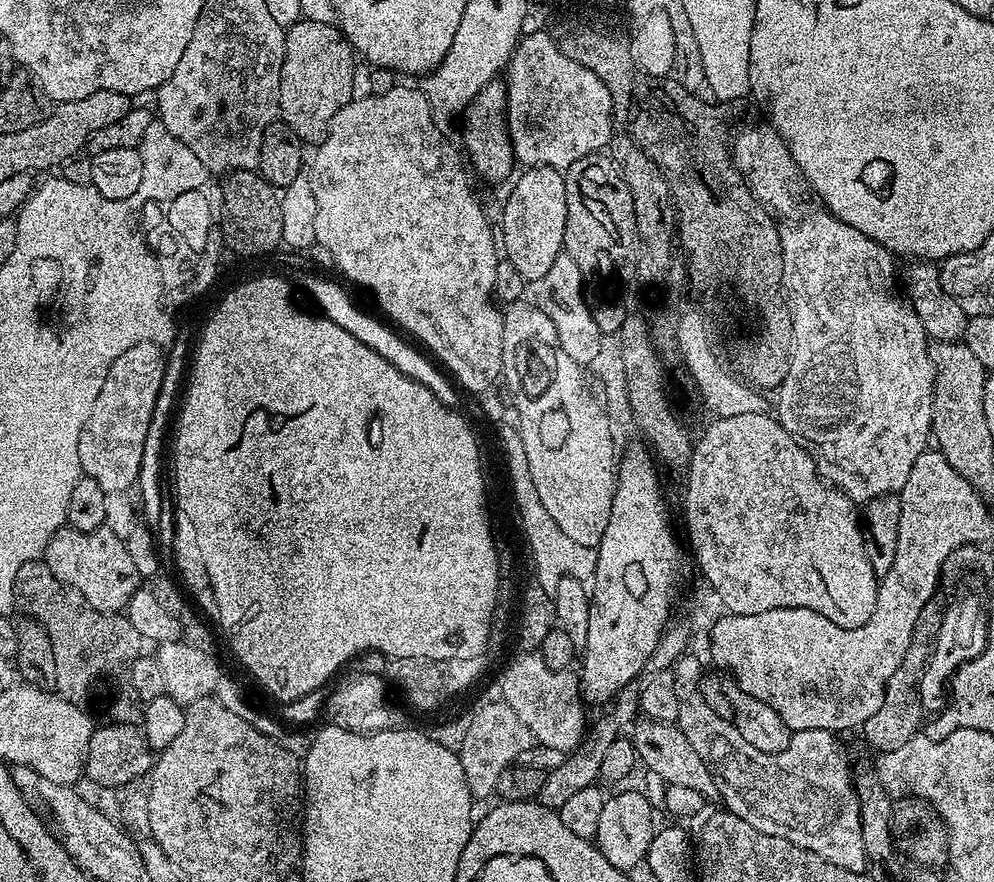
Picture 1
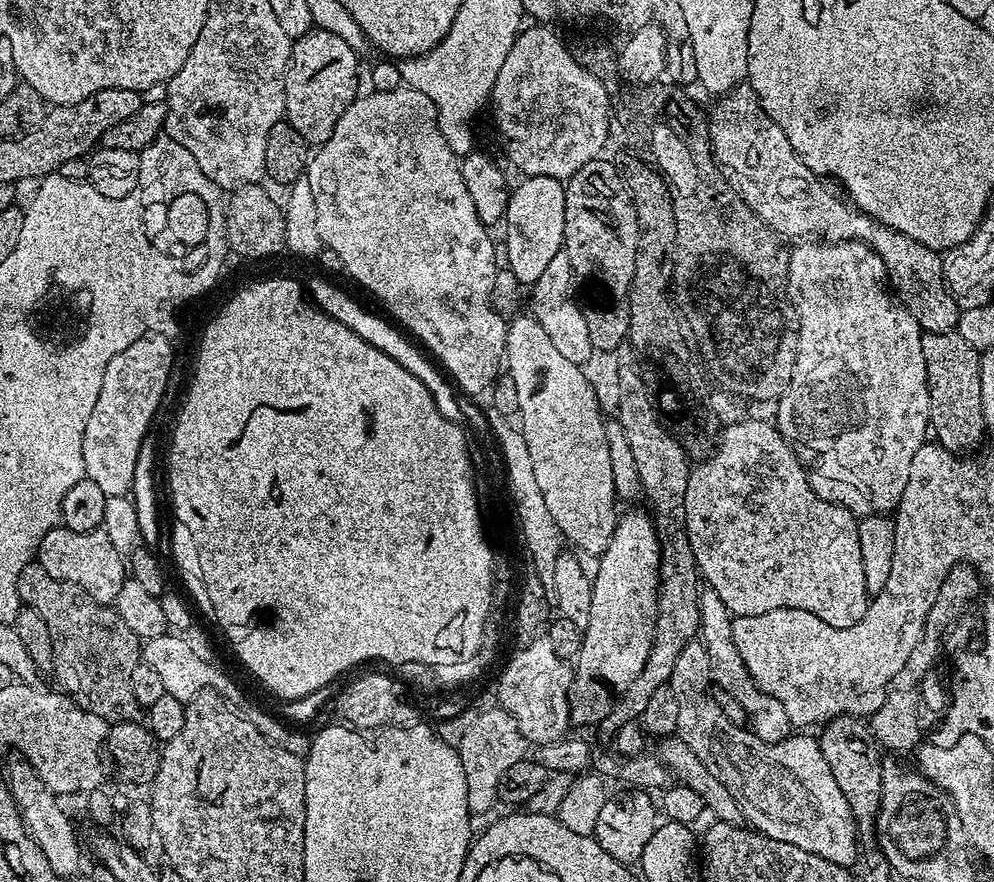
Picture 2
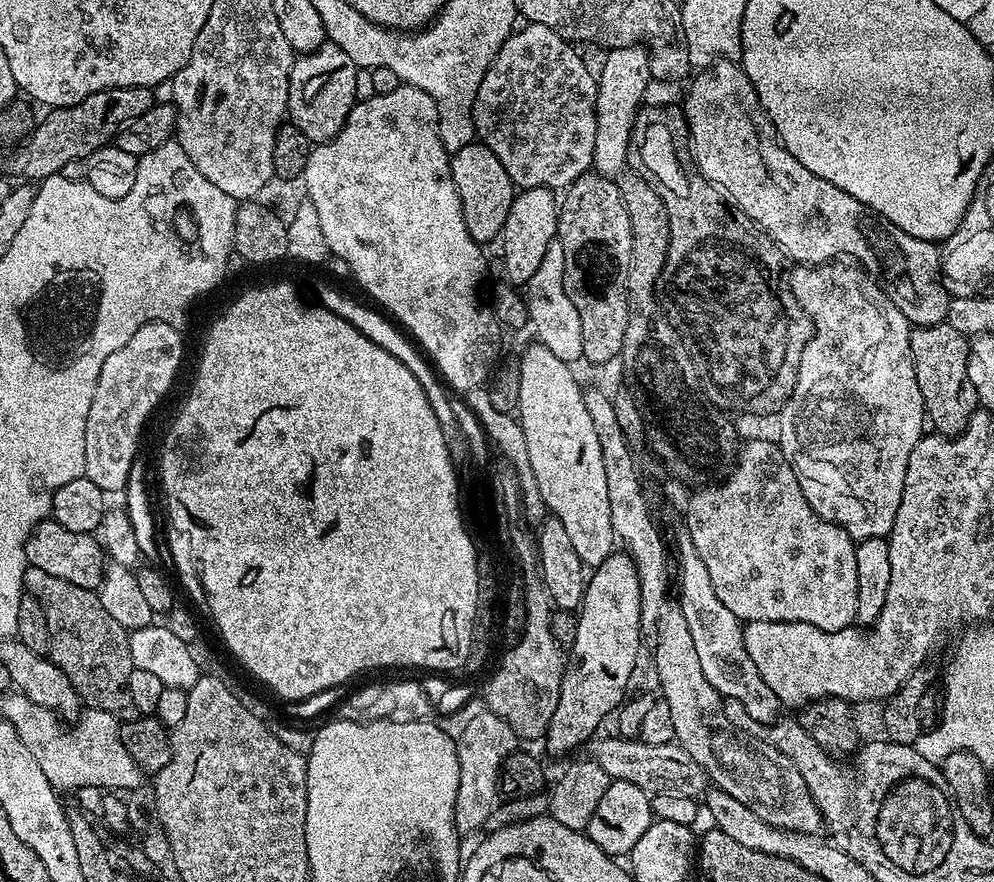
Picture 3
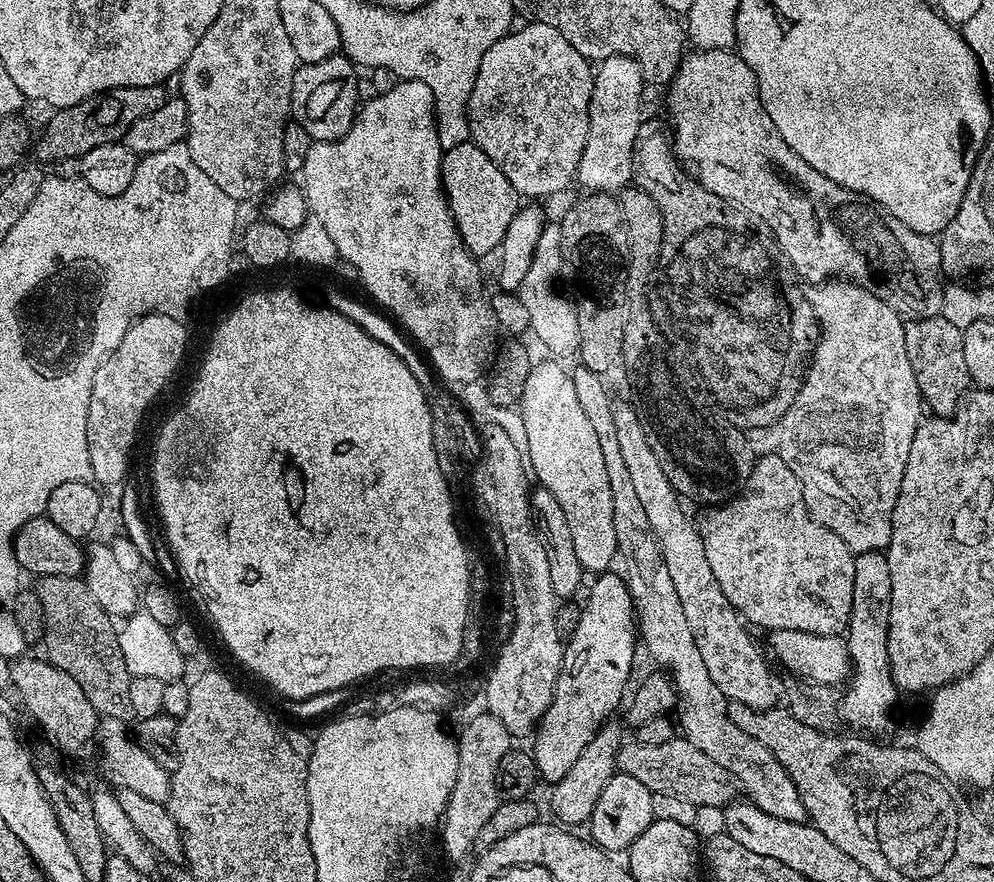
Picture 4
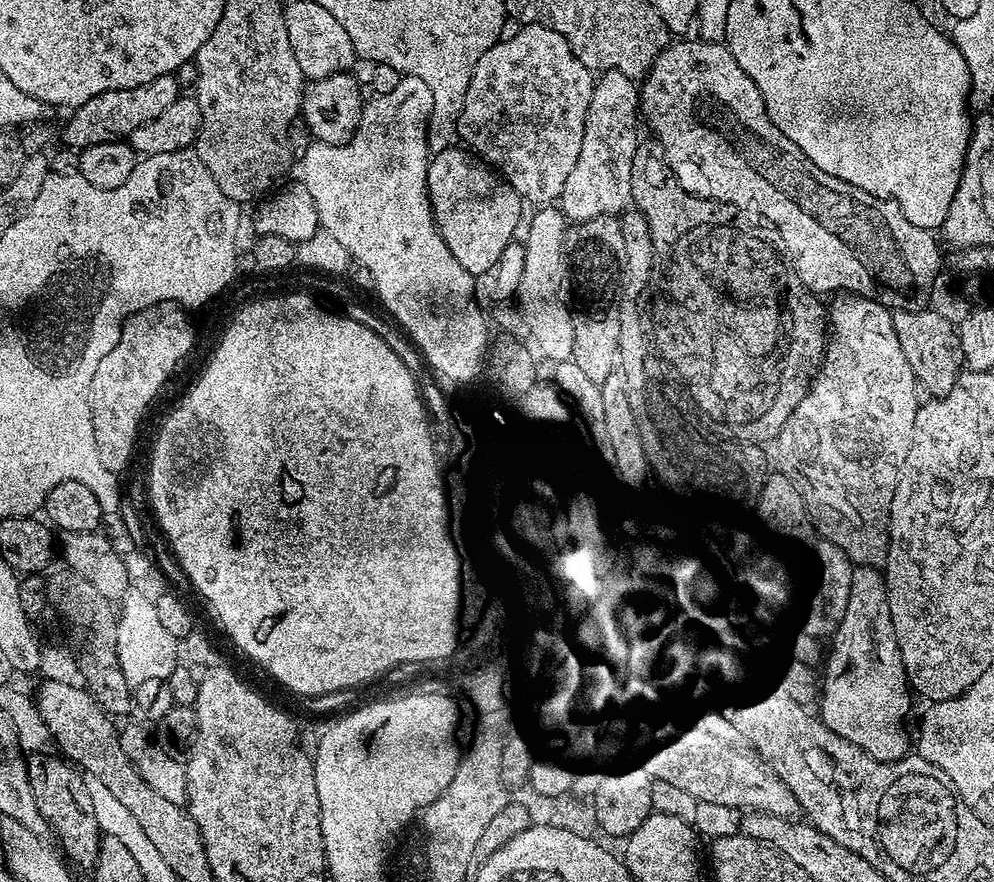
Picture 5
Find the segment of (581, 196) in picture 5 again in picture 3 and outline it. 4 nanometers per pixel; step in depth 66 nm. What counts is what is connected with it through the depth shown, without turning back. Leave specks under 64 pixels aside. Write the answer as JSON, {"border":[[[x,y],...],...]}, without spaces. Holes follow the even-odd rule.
{"border":[[[631,44],[625,48],[613,48],[607,53],[604,65],[598,69],[597,86],[597,134],[595,135],[591,167],[601,176],[616,178],[625,171],[624,163],[630,156],[632,123],[645,103],[644,91],[652,80],[647,47]]]}

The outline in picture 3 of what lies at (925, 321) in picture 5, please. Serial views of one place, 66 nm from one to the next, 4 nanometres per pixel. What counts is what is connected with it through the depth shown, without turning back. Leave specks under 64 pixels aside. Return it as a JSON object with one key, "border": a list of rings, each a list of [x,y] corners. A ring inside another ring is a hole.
{"border":[[[947,322],[934,326],[913,327],[910,352],[914,358],[914,374],[918,378],[918,390],[922,390],[922,402],[926,420],[941,436],[956,436],[964,432],[970,418],[978,410],[976,391],[968,373],[969,337],[954,330]]]}

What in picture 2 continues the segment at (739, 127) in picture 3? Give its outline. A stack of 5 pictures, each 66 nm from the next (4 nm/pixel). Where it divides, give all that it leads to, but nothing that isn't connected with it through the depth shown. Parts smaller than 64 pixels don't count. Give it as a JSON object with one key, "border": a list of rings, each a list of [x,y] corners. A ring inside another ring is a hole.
{"border":[[[746,82],[739,84],[731,92],[724,93],[713,104],[716,105],[713,106],[712,113],[709,111],[706,116],[712,156],[730,177],[731,183],[746,202],[746,206],[750,206],[750,210],[754,210],[754,214],[762,218],[762,222],[771,232],[775,232],[781,238],[789,238],[788,236],[804,238],[807,237],[804,235],[809,232],[812,235],[809,237],[819,238],[824,242],[860,240],[866,246],[873,248],[875,252],[878,250],[882,252],[912,250],[912,246],[906,244],[906,239],[902,240],[904,234],[900,232],[900,238],[898,238],[899,232],[893,228],[882,230],[882,224],[860,211],[855,204],[844,198],[839,200],[834,193],[828,192],[827,186],[829,185],[821,177],[813,176],[812,171],[802,162],[802,158],[794,154],[786,134],[782,134],[782,126],[778,126],[774,118],[770,118],[766,110],[762,110],[760,99],[756,97],[755,90],[749,84]]]}

